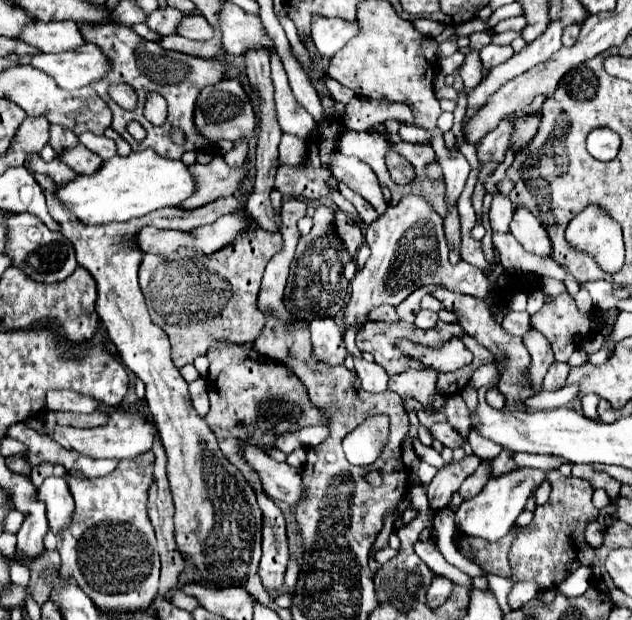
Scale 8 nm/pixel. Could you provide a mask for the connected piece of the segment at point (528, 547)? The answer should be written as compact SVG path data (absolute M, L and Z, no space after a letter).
M549 471L547 481L551 483L551 497L545 505L537 507L533 521L527 527L517 529L509 551L511 581L535 581L541 589L555 589L561 585L577 567L591 567L595 549L583 539L585 527L599 517L591 497L593 487L585 479L563 477L559 471Z

